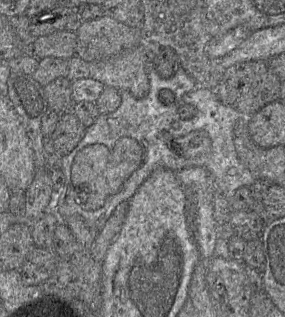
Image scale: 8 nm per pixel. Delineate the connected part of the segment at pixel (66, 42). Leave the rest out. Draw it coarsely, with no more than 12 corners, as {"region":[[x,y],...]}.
{"region":[[68,29],[33,39],[38,60],[76,55],[77,32]]}

